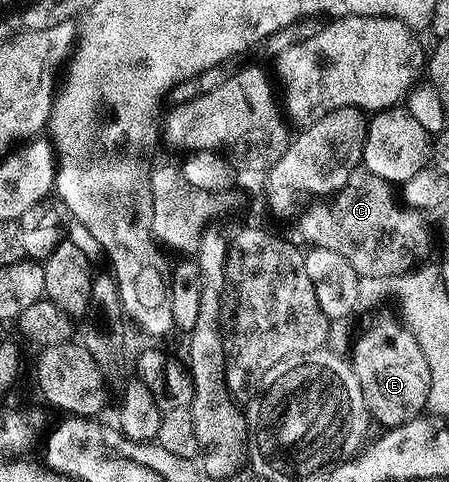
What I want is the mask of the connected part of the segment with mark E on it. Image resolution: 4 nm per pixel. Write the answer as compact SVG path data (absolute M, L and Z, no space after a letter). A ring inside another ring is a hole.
M394 320L376 321L359 340L357 337L353 341L354 353L348 356L362 391L365 411L369 415L371 412L386 428L415 419L421 413L418 411L426 408L430 393L428 362L410 329Z

